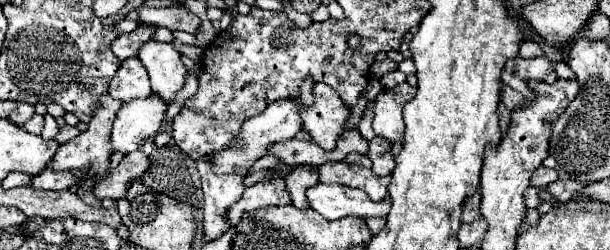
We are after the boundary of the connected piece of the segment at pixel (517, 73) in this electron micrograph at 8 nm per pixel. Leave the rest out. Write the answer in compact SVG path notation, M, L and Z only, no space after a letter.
M537 56L531 60L515 58L515 60L505 62L505 70L501 74L501 80L505 84L509 84L511 88L517 88L519 92L523 92L527 80L555 82L557 74L553 70L553 62L547 56Z

